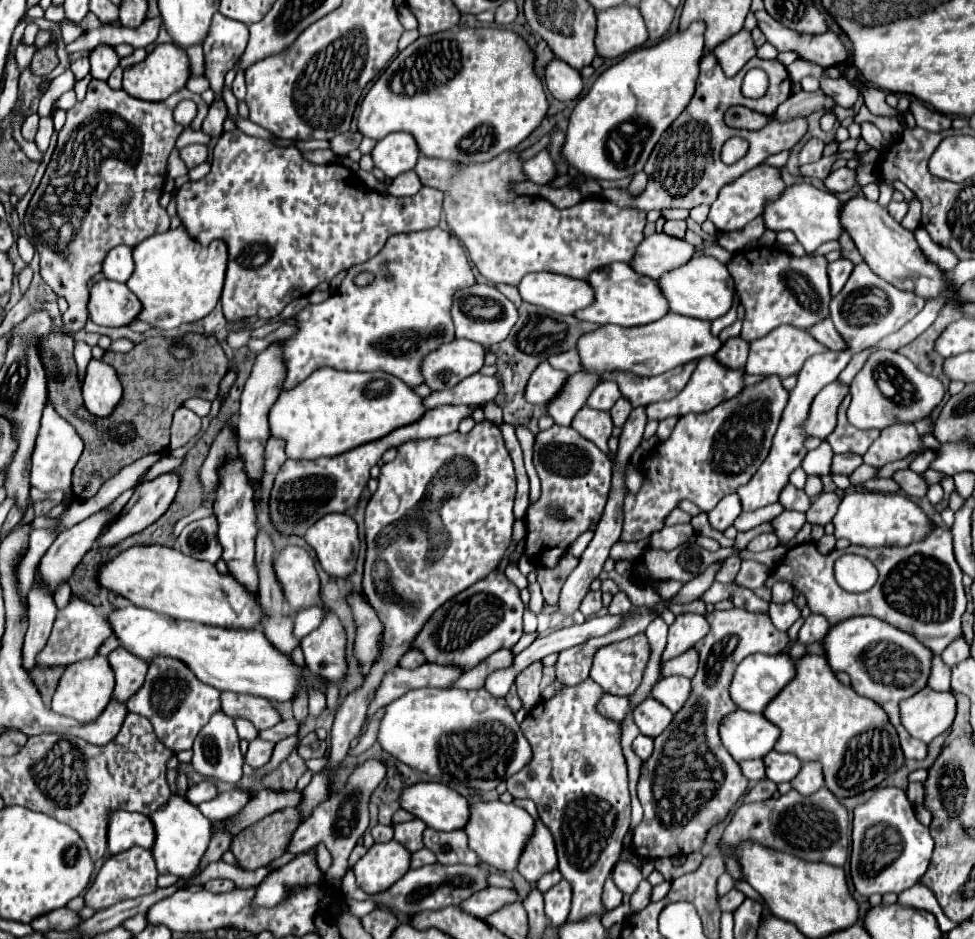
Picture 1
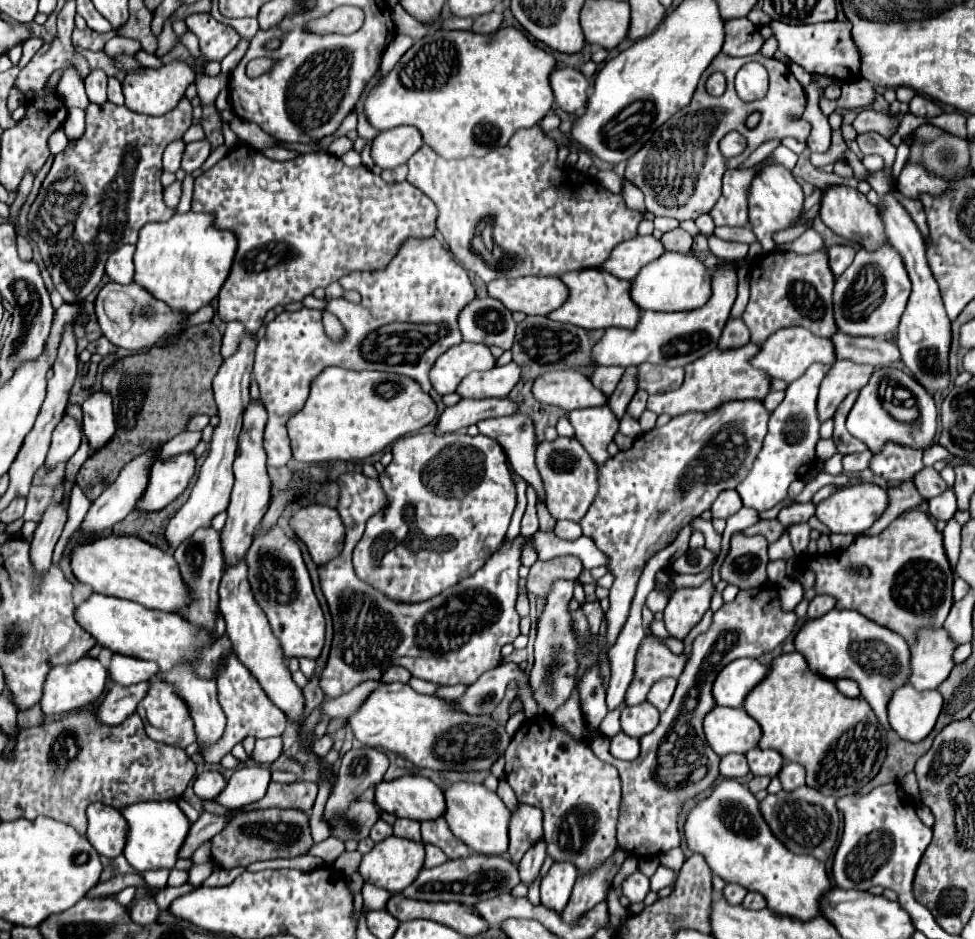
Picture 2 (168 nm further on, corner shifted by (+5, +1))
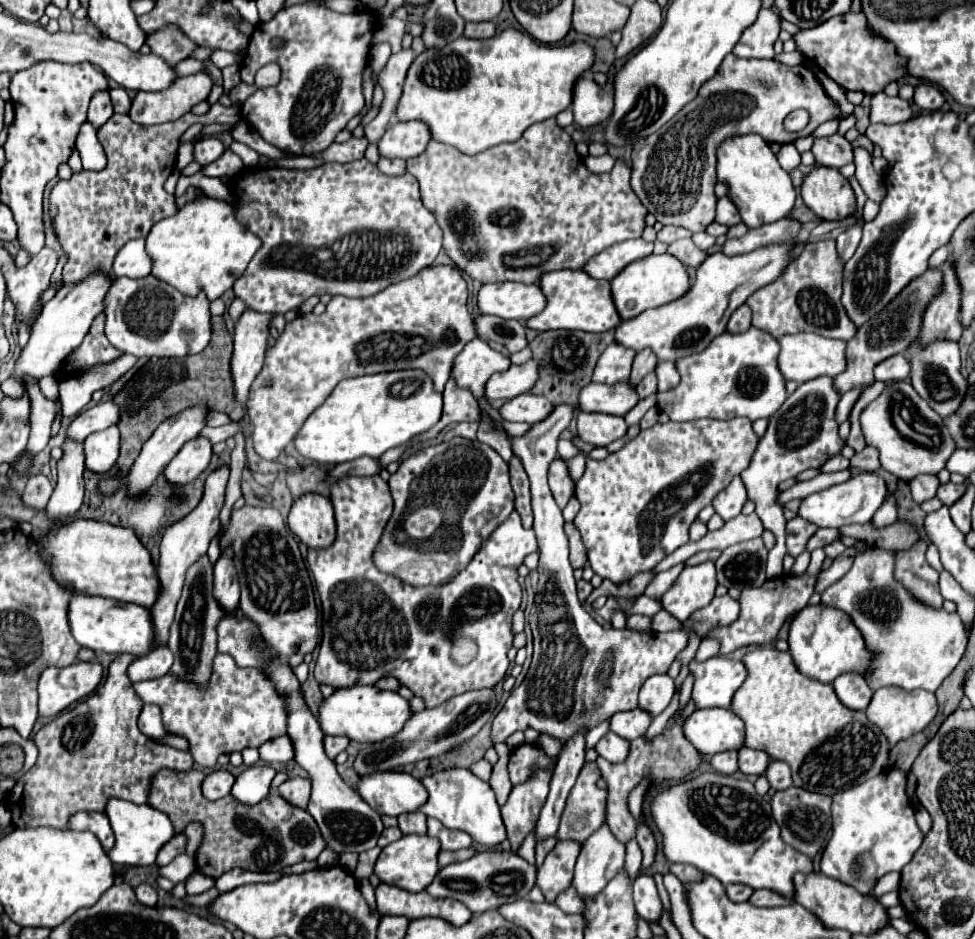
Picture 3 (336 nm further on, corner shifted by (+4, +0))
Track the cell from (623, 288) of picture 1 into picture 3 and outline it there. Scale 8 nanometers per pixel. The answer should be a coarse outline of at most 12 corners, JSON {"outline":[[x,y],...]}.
{"outline":[[544,274],[528,328],[606,332],[620,324],[608,280]]}

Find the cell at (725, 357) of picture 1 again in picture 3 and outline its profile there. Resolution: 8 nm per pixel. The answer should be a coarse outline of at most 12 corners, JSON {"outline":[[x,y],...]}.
{"outline":[[740,306],[728,320],[730,334],[746,332],[750,324],[750,308]]}

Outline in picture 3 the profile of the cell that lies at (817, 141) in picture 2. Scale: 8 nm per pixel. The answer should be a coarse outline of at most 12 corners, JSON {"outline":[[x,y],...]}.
{"outline":[[838,134],[816,138],[816,162],[840,168],[854,162],[854,148]]}

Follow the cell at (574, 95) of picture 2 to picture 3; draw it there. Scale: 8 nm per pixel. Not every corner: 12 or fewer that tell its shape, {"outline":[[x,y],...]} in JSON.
{"outline":[[592,78],[572,92],[574,122],[594,126],[610,116],[612,96]]}

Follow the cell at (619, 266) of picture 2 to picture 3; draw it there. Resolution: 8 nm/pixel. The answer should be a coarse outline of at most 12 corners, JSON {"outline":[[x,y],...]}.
{"outline":[[642,238],[618,242],[582,270],[612,280],[628,264],[650,256]]}

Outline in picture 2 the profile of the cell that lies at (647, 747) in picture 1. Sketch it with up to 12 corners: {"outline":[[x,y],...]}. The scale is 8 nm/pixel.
{"outline":[[625,733],[609,739],[609,753],[623,761],[635,759],[639,741]]}

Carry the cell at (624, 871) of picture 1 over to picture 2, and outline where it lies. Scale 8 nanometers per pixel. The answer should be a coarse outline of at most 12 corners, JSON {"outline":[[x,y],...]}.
{"outline":[[635,871],[623,881],[623,895],[641,903],[649,893],[649,877]]}

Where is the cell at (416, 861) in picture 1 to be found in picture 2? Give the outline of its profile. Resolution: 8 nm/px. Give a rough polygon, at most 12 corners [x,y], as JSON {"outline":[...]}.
{"outline":[[425,845],[425,867],[445,863],[445,853]]}

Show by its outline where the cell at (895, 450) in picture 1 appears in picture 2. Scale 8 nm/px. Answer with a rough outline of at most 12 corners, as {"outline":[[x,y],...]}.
{"outline":[[887,443],[871,459],[885,481],[911,481],[925,465],[919,449]]}

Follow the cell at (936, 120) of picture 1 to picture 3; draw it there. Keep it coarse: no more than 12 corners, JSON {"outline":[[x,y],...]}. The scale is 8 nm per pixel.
{"outline":[[920,84],[914,104],[924,112],[942,108],[944,96],[936,86]]}

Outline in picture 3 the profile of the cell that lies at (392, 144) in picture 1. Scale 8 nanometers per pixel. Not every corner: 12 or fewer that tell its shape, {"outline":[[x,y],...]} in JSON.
{"outline":[[394,122],[378,142],[382,158],[414,158],[430,142],[424,122]]}

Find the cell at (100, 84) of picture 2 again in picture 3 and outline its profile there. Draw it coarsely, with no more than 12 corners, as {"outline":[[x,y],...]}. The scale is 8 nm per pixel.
{"outline":[[98,90],[88,108],[94,128],[114,114],[106,90]]}

